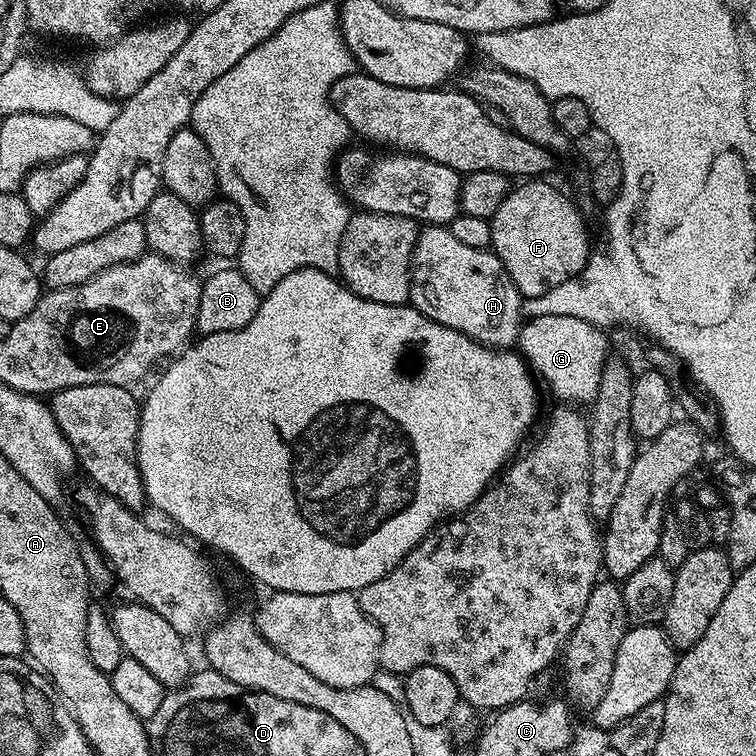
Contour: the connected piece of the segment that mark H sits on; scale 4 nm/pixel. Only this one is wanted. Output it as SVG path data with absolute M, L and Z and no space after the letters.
M429 224L419 229L412 255L411 273L411 307L426 314L426 318L442 326L450 326L450 330L458 330L487 348L508 350L517 343L522 325L522 297L495 252L487 248L473 250L458 242L458 238L454 238L446 226Z

